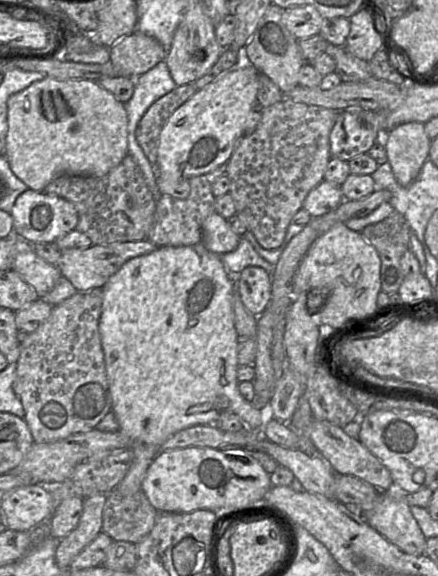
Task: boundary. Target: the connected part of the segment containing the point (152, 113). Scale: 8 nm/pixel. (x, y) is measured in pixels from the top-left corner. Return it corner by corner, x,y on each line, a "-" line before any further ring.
193,84
176,87
155,101
139,121
135,137
153,171
156,170
159,135
169,117
197,92

